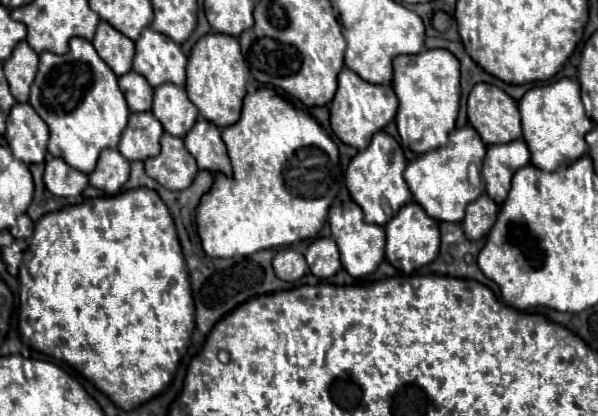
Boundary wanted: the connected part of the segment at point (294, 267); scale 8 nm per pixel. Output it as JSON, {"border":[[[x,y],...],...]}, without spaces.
{"border":[[[283,248],[273,258],[273,270],[279,280],[295,282],[307,274],[307,264],[305,264],[303,254],[299,254],[291,248]]]}

